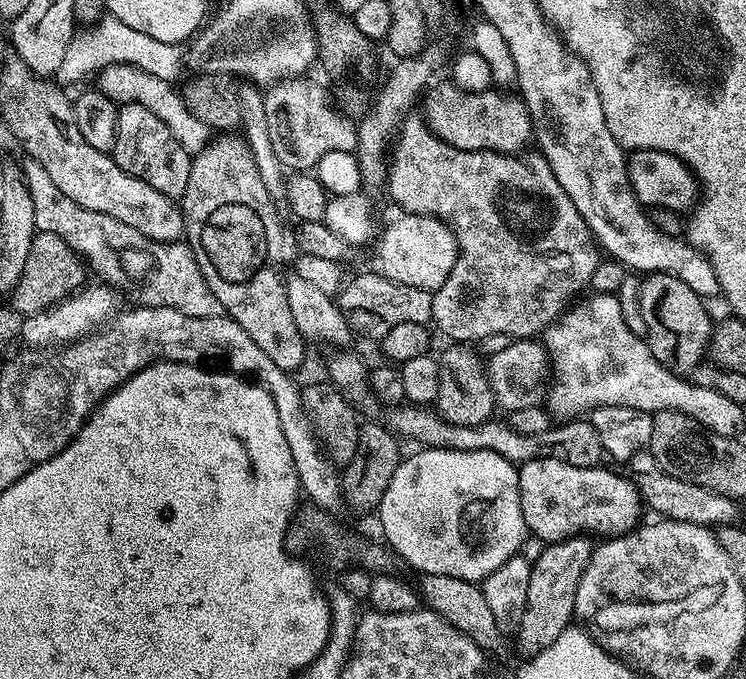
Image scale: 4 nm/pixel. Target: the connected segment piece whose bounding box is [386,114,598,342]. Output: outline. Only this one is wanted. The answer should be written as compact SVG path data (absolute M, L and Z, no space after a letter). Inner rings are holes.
M409 115L399 125L398 135L390 148L390 160L392 158L392 169L387 169L388 192L392 195L394 203L400 207L399 211L414 216L435 216L436 219L448 225L452 229L456 244L460 247L458 258L454 262L454 270L450 270L450 278L442 282L442 286L432 293L432 318L431 323L437 324L452 342L482 342L490 338L490 334L506 334L509 338L536 338L549 328L560 317L564 311L581 295L580 291L587 289L598 263L598 245L593 237L592 231L586 226L582 214L570 202L566 190L558 186L558 178L554 178L554 170L544 161L539 154L505 154L503 152L467 152L458 150L446 142L442 142L428 129L427 124L419 115Z

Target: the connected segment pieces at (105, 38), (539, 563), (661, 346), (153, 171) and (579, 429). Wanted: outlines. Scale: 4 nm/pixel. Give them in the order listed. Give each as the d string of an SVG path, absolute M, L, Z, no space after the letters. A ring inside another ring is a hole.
M108 14L94 26L73 35L66 50L66 58L62 58L62 66L58 66L54 80L57 85L69 86L68 84L90 75L91 72L100 74L115 64L128 64L146 74L176 82L180 71L186 68L186 52L181 45L158 42L158 38L150 38L150 34L142 34L139 30L126 26L126 22L116 20Z
M587 535L567 536L564 540L549 543L540 552L537 560L531 561L530 580L527 587L526 606L520 624L514 631L514 644L524 651L525 657L536 656L558 634L573 623L576 616L578 582L592 557L593 541ZM516 638L516 640L515 640Z
M654 272L640 282L640 313L646 322L648 348L666 370L677 374L691 374L705 359L708 339L712 337L714 320L708 317L705 301L686 282L678 282L670 274Z
M119 105L116 113L116 137L110 155L118 166L122 166L122 170L126 170L128 176L142 178L142 182L146 182L146 186L154 186L154 190L158 190L158 194L166 194L174 201L179 201L186 190L186 182L190 182L190 166L193 157L188 155L182 144L174 138L174 135L170 134L166 123L162 122L162 119L158 118L157 115L152 114L146 106Z
M401 402L387 409L388 420L386 426L397 437L405 441L413 440L420 448L439 450L490 450L494 454L502 454L502 458L511 460L519 466L528 460L536 460L539 456L552 456L558 462L566 462L570 466L595 468L601 463L602 449L594 426L584 418L572 418L567 422L557 423L547 428L542 434L518 434L511 423L504 424L499 418L482 422L478 426L458 426L454 422L446 422L446 418L439 411L428 406Z

